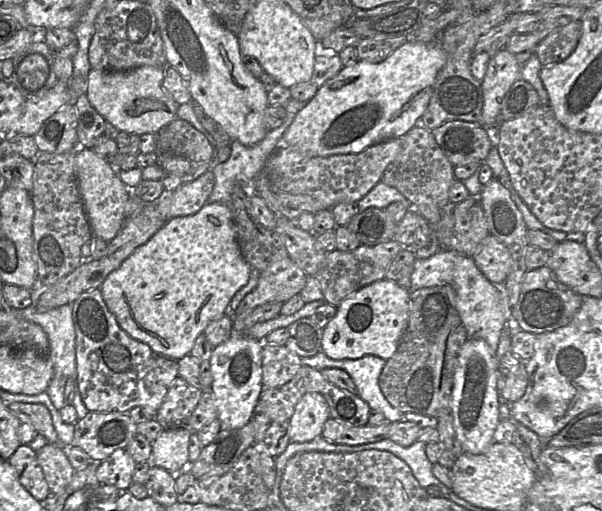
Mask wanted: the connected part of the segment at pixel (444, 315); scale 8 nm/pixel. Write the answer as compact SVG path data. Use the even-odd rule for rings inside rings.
M451 285L426 287L411 292L407 327L397 351L386 361L379 377L383 395L400 412L413 412L435 418L451 413L458 354L470 338L456 304L456 291Z

